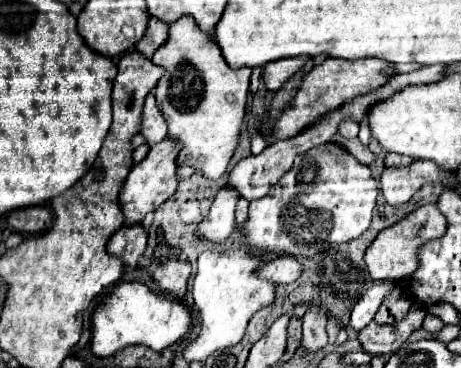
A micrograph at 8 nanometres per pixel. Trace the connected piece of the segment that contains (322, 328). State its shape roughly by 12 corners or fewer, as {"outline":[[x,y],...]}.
{"outline":[[312,306],[302,316],[302,348],[328,344],[326,310]]}

